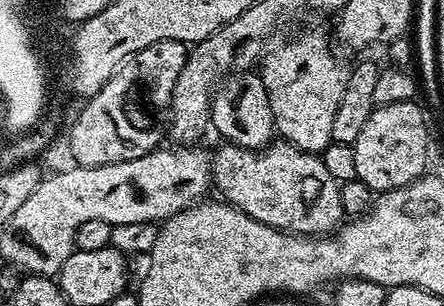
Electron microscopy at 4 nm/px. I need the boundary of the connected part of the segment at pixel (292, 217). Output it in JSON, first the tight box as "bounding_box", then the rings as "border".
{"bounding_box":[212,139,346,237],"border":[[[283,139],[273,140],[272,144],[265,145],[259,151],[227,143],[221,146],[214,153],[212,176],[215,188],[220,188],[219,196],[227,204],[241,209],[246,215],[250,215],[250,219],[258,219],[258,223],[266,223],[284,233],[299,233],[302,237],[328,235],[340,228],[346,217],[340,194],[341,182],[336,181],[330,171],[326,171],[323,156],[302,151]]]}

